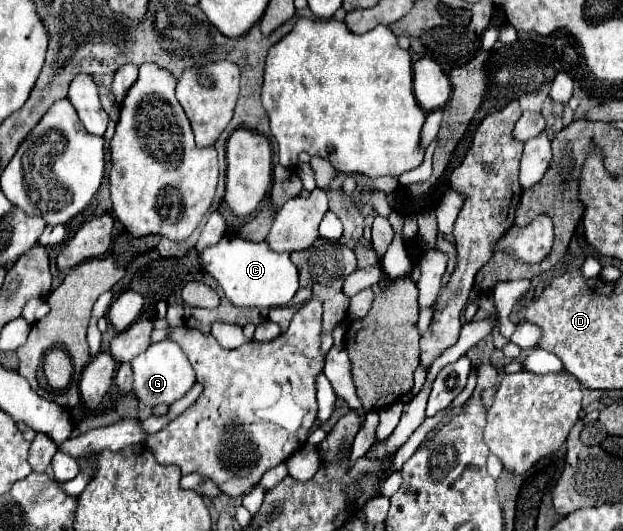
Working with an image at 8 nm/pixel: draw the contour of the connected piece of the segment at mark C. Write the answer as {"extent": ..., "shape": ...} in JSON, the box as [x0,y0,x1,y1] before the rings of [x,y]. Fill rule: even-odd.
{"extent":[200,236,300,308],"shape":[[[224,236],[220,242],[200,252],[200,264],[216,282],[220,282],[226,298],[238,308],[286,306],[300,288],[298,270],[292,264],[290,254],[274,252],[266,242],[246,242],[236,236]]]}

